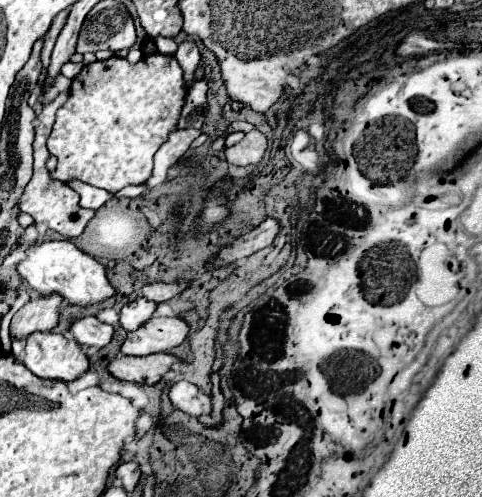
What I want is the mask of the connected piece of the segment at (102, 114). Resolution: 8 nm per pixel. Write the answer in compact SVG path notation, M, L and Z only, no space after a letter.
M153 52L139 62L129 62L121 56L111 56L109 60L95 60L71 80L71 90L67 102L57 110L53 130L47 138L49 152L57 158L51 178L63 184L79 180L111 194L125 186L139 186L147 182L153 168L153 154L161 148L167 136L179 130L177 122L185 104L187 86L183 80L183 70L175 56Z

